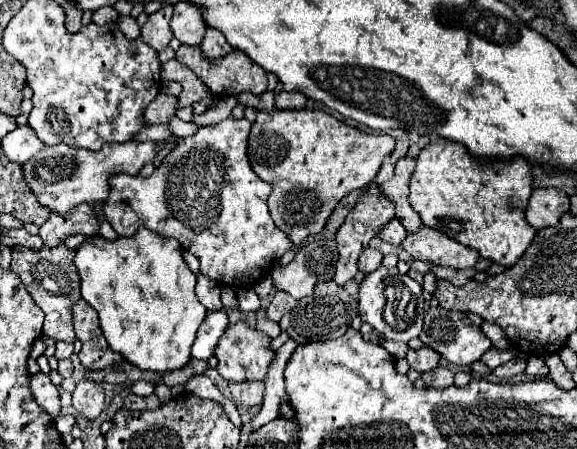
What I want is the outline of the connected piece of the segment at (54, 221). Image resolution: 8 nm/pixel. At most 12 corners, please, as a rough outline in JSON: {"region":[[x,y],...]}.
{"region":[[87,203],[41,225],[55,247],[69,235],[97,235],[101,221]]}

